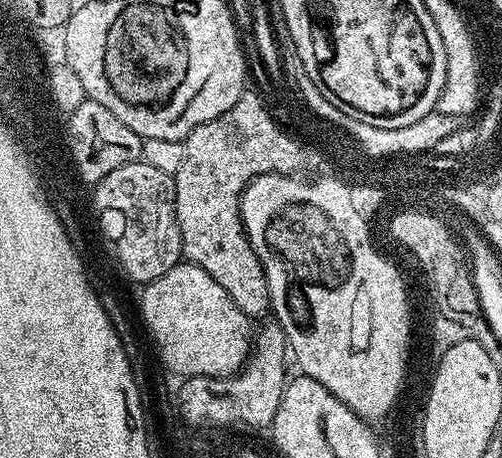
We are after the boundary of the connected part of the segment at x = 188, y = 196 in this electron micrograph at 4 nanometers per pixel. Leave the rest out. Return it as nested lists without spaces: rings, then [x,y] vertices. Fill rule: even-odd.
[[[250,97],[238,102],[233,112],[219,114],[203,126],[195,126],[184,139],[183,162],[173,176],[177,225],[184,259],[198,264],[250,318],[270,311],[269,287],[263,266],[251,250],[241,221],[241,196],[249,181],[268,172],[287,174],[297,164],[298,148],[274,128],[257,102]]]

